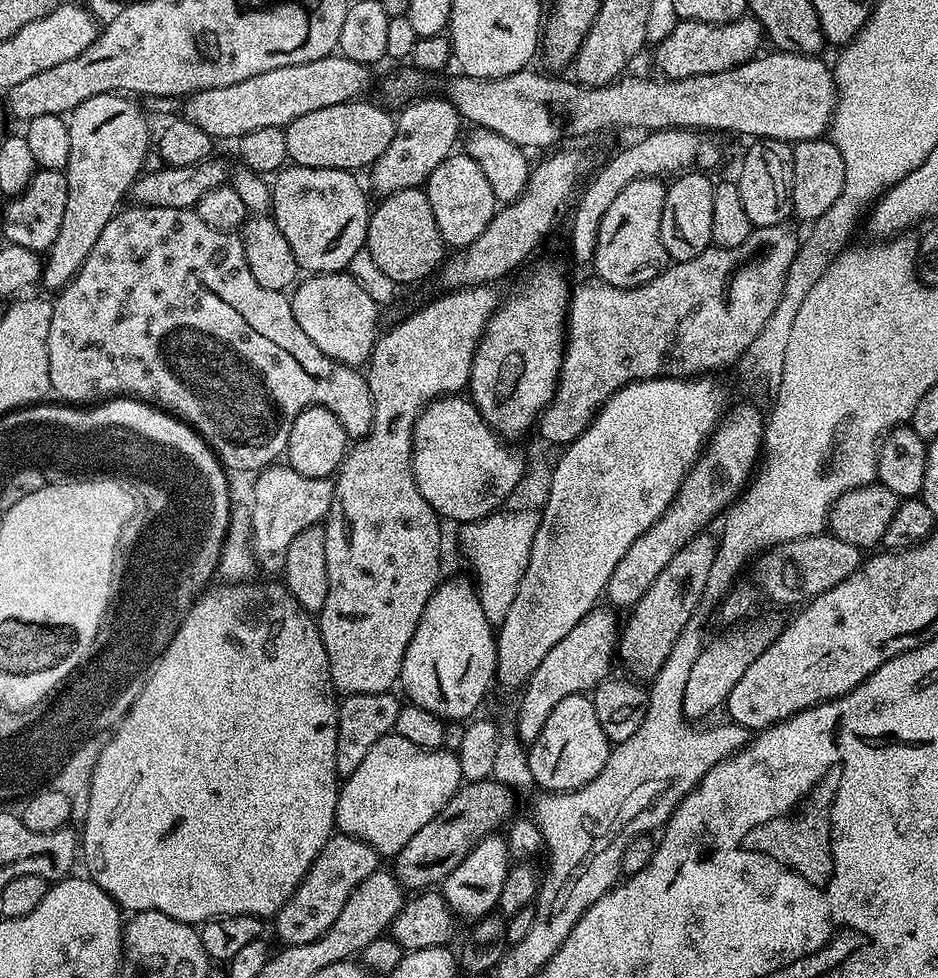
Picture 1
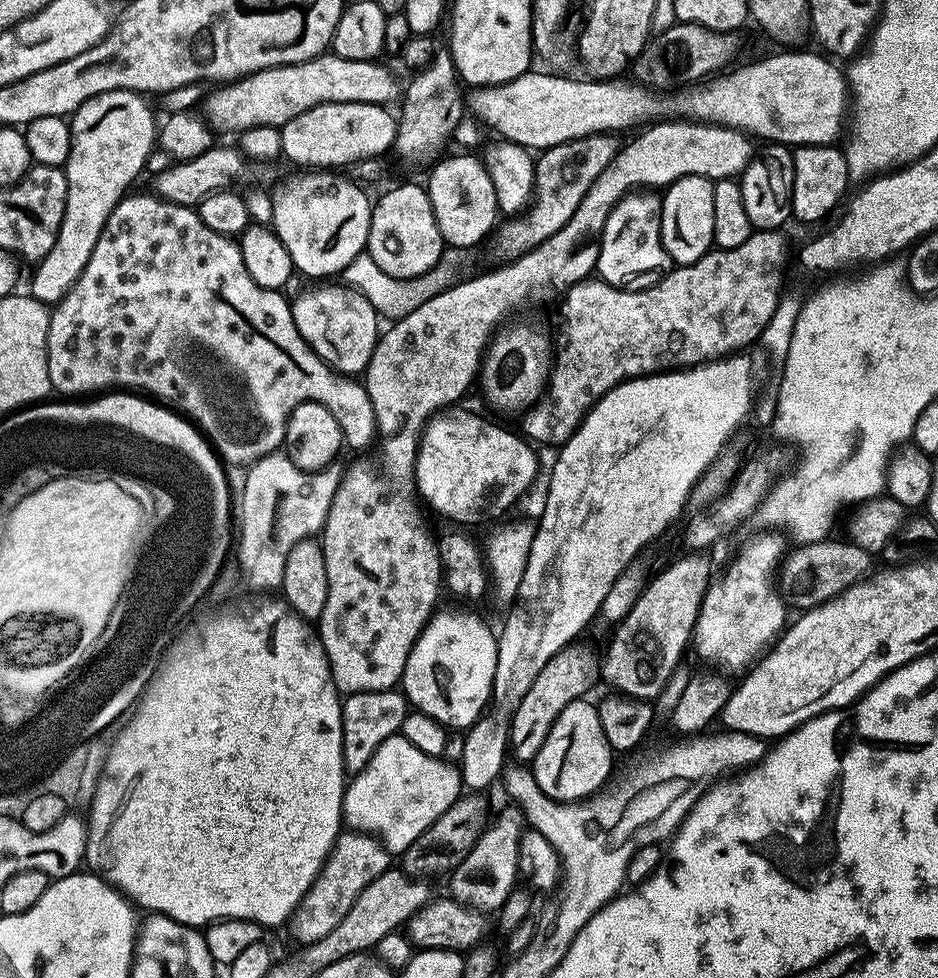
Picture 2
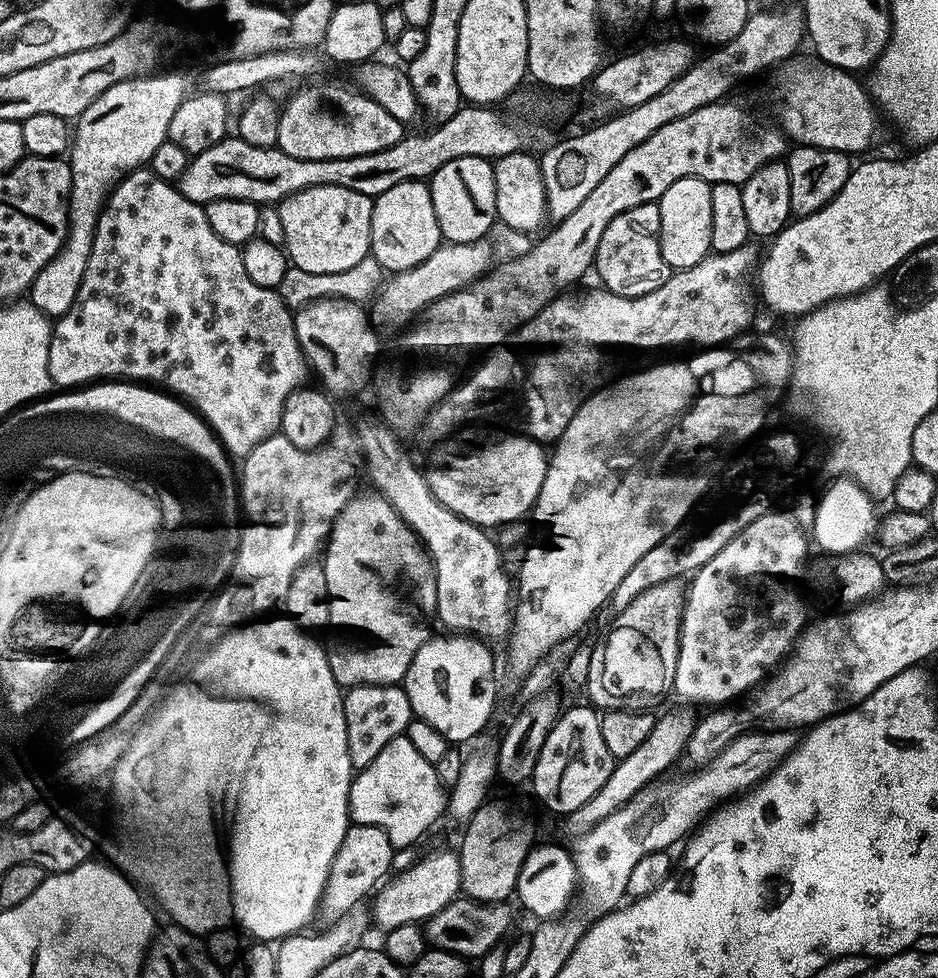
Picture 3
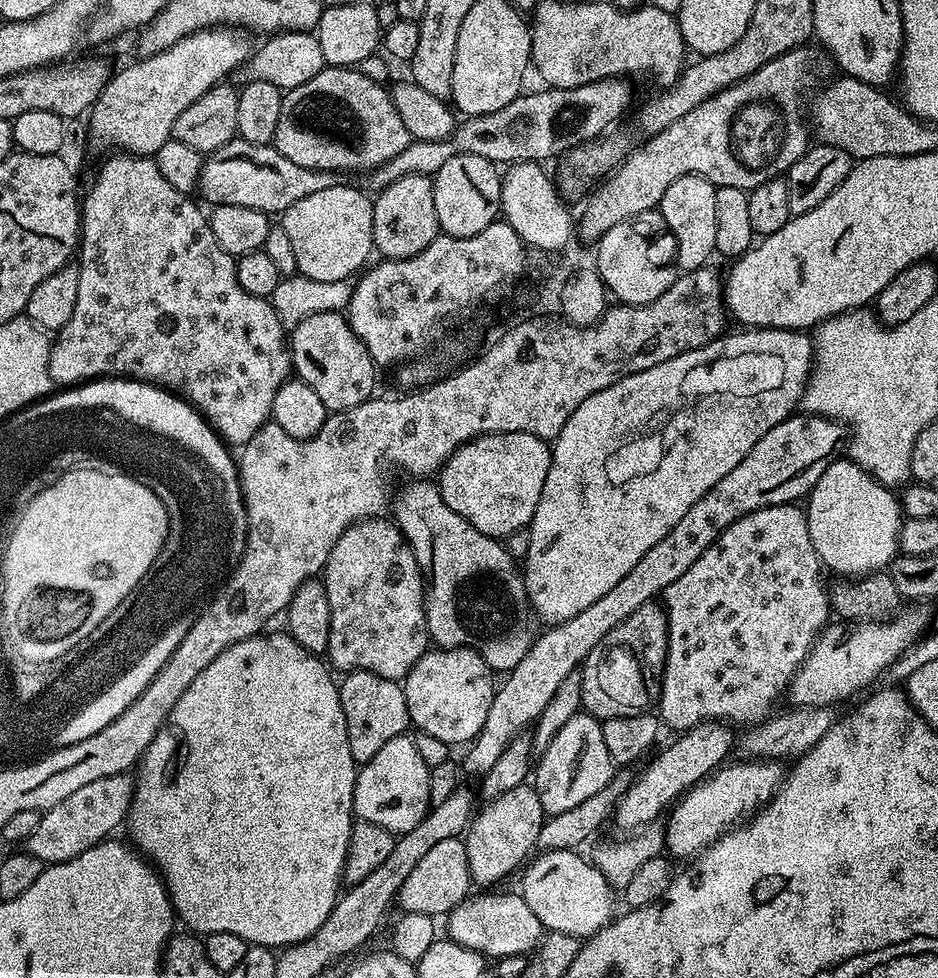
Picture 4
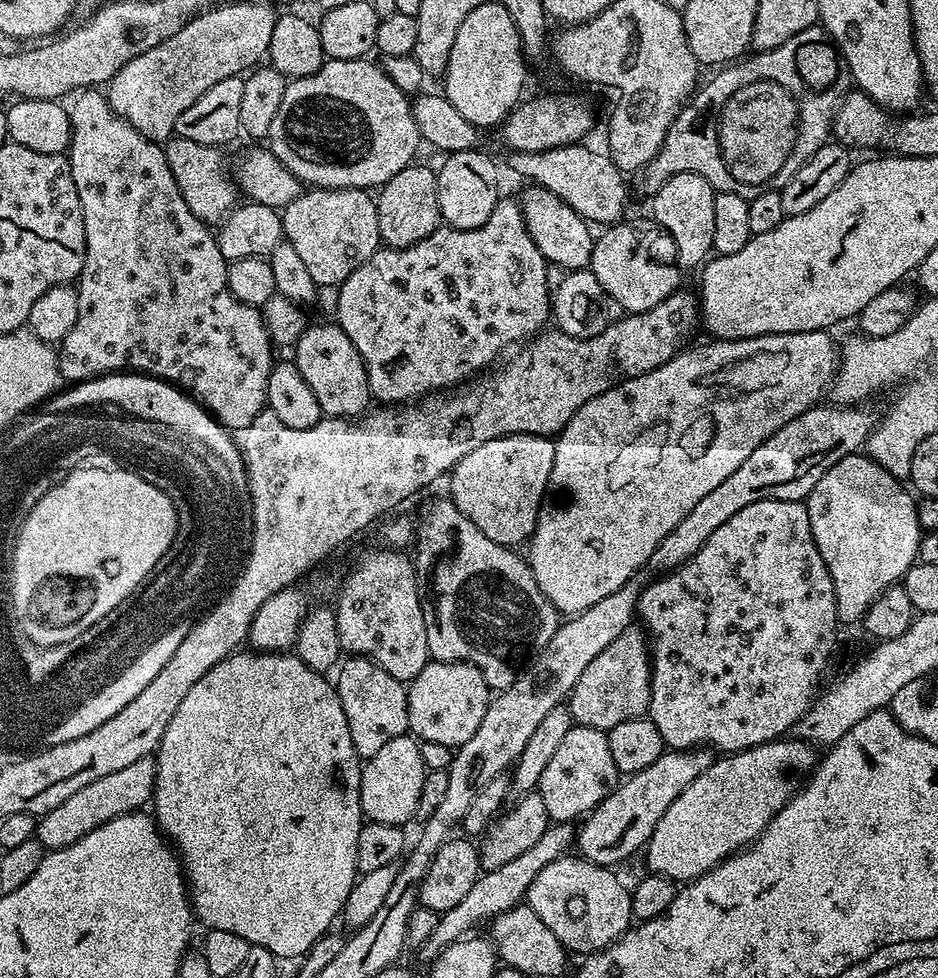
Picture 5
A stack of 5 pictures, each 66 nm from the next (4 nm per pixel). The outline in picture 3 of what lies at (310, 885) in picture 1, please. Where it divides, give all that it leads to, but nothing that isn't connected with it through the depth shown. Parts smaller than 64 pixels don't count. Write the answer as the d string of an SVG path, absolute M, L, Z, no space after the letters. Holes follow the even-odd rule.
M353 823L348 829L346 838L342 838L342 846L330 866L330 874L326 878L324 892L320 896L318 909L318 920L322 922L320 924L327 926L338 922L338 918L342 918L342 914L346 914L351 908L361 907L366 901L364 899L369 895L368 900L381 887L391 868L394 868L394 849L390 838L386 838L386 830L378 826Z

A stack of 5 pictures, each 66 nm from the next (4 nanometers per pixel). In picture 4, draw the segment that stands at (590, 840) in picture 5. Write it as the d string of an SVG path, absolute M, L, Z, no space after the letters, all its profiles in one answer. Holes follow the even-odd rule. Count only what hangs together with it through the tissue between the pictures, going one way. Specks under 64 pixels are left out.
M708 721L681 733L681 737L662 751L636 781L631 781L623 798L616 803L614 824L616 820L617 826L624 834L632 834L655 823L659 819L658 816L664 810L666 812L689 788L696 787L727 761L725 758L734 744L730 731L732 730L719 721Z

